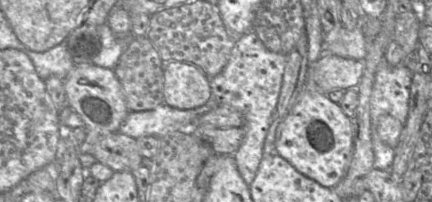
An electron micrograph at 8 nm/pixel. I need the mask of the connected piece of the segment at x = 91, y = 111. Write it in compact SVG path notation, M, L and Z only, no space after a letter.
M87 63L75 65L64 80L64 90L69 106L84 122L86 138L79 148L79 154L93 154L93 145L98 138L118 132L129 113L122 86L113 69Z

